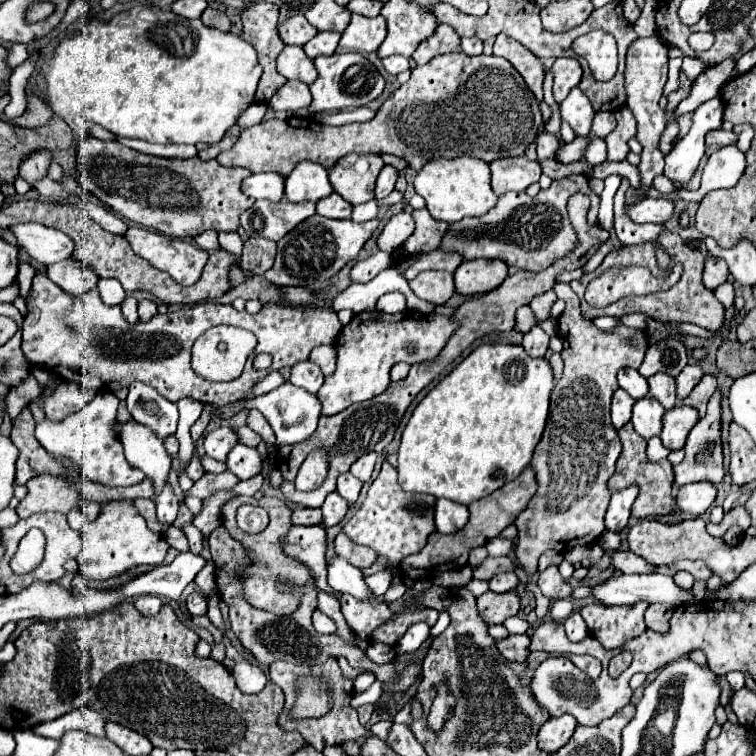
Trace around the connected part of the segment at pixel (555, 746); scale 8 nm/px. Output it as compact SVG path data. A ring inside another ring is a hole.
M563 714L559 718L549 718L539 730L539 748L545 752L557 752L561 746L569 742L577 728L577 720L571 714Z

